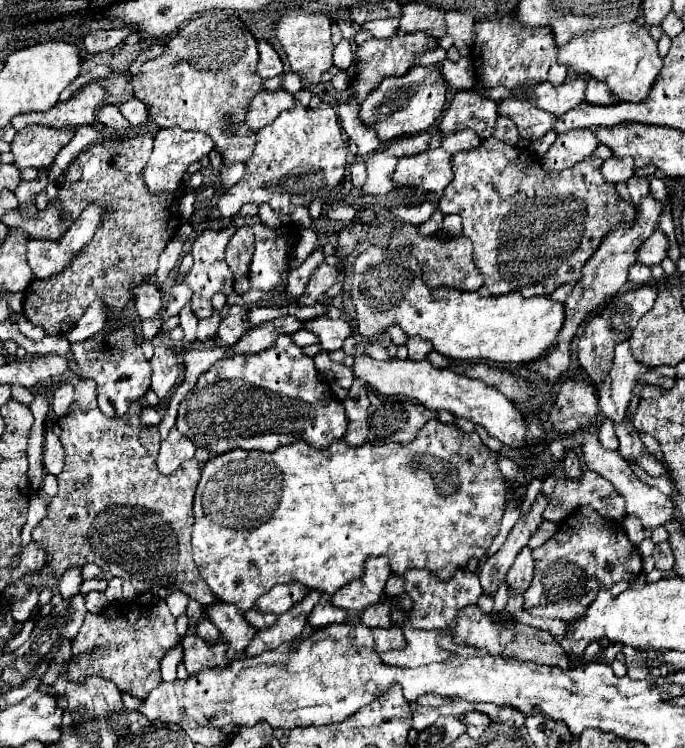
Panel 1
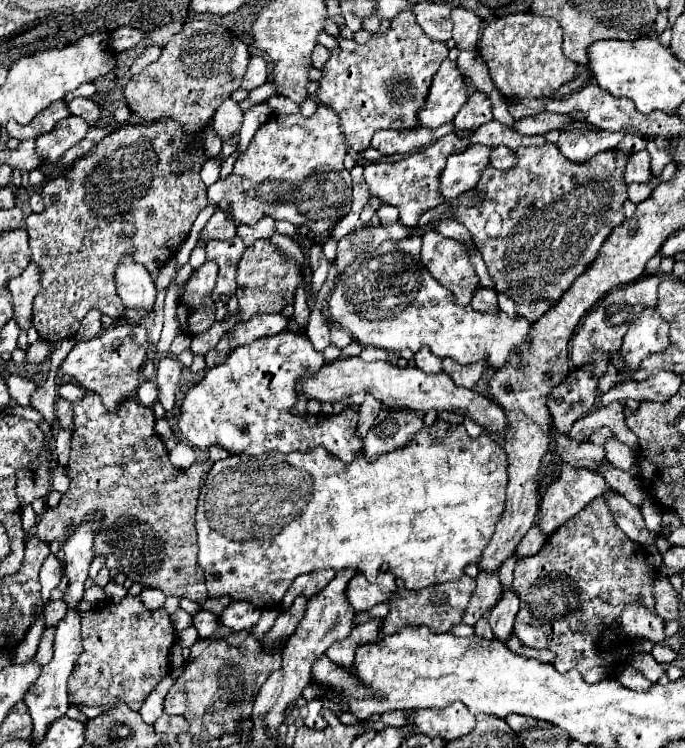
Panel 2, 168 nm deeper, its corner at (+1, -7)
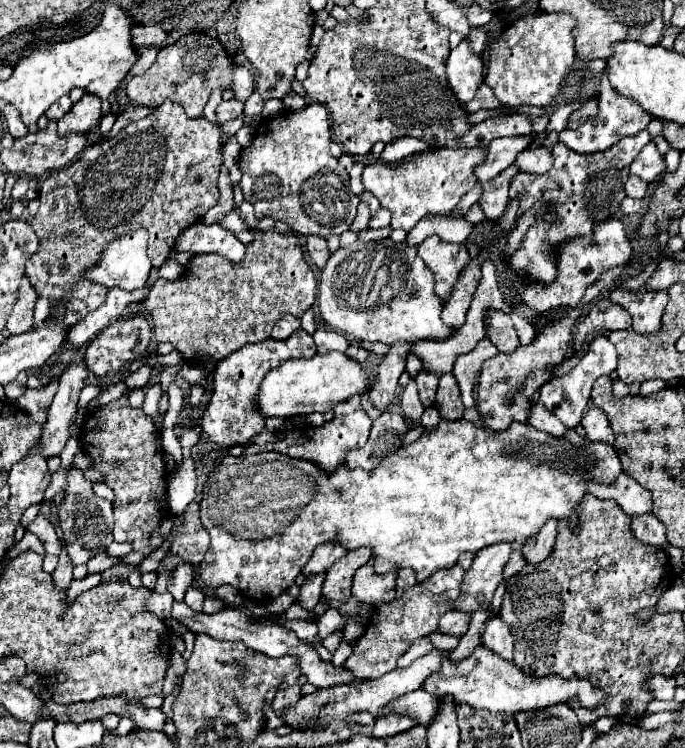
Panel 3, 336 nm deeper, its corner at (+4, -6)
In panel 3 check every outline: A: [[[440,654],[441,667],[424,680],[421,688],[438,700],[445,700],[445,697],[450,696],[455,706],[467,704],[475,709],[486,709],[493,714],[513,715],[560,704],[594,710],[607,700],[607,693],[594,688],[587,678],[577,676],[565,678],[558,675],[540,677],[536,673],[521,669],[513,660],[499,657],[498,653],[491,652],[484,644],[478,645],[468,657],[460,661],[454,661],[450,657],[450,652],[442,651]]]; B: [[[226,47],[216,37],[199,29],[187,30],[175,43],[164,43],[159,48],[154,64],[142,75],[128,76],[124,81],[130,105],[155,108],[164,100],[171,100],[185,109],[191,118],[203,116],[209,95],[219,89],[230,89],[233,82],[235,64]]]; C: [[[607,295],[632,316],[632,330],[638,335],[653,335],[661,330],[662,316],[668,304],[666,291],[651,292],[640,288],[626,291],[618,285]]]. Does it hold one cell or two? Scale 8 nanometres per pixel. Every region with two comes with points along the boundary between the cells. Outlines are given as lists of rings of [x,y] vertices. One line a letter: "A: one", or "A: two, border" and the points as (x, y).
A: one
B: one
C: one

